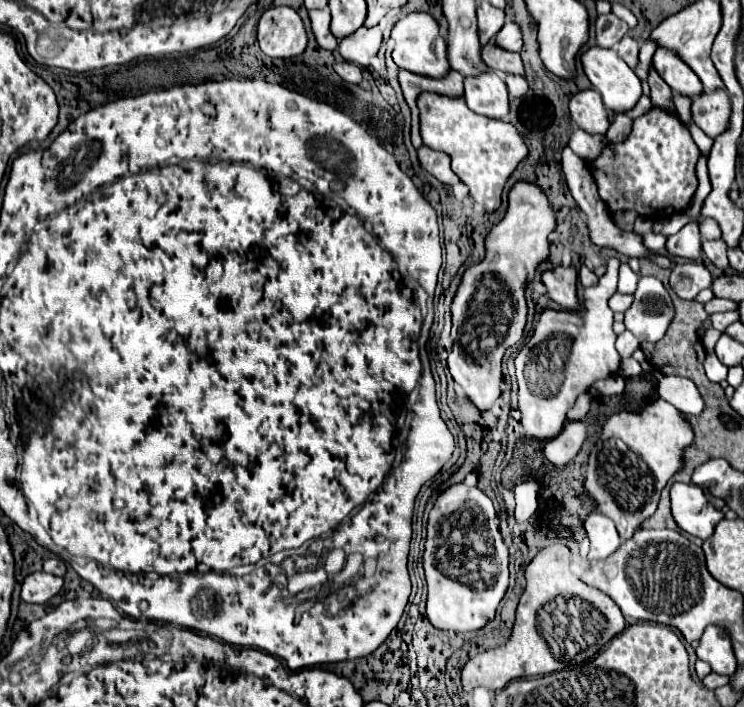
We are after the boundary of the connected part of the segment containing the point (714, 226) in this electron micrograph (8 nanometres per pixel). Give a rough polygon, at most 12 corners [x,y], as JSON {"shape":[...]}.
{"shape":[[704,218],[700,225],[702,240],[721,238],[715,220]]}

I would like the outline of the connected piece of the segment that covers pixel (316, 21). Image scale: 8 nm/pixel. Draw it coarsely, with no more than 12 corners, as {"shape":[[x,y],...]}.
{"shape":[[328,8],[312,10],[310,24],[320,48],[338,48]]}

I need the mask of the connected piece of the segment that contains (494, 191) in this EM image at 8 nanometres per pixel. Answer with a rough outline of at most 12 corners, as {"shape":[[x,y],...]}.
{"shape":[[418,96],[426,146],[486,212],[528,148],[512,124],[464,98]]}

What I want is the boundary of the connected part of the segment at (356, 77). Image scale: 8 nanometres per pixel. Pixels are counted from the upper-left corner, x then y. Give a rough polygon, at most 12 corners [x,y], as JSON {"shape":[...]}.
{"shape":[[340,60],[334,70],[350,84],[362,82],[362,72],[356,64]]}

